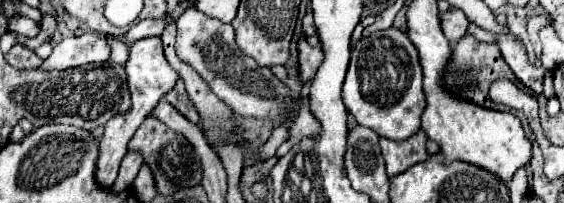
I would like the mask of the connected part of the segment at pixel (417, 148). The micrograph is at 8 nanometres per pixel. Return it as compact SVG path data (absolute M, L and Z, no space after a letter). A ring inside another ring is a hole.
M419 130L413 138L407 138L405 142L379 138L379 146L387 164L387 174L389 176L401 174L409 166L427 160L429 154L425 150L425 142L427 142L427 134L423 130Z

